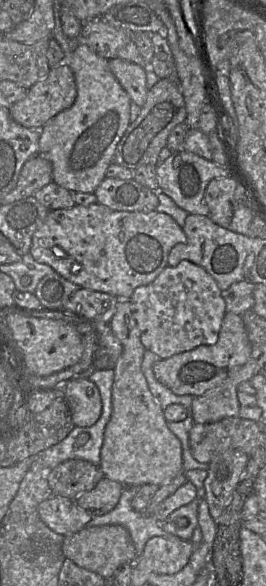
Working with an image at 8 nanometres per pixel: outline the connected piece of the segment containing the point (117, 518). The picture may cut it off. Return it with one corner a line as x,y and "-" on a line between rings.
124,486
116,507
107,514
94,516
87,526
123,526
131,536
137,557
142,555
146,543
153,537
164,537
172,541
184,542
179,537
164,531
154,516
133,509
132,500
138,489
138,486

